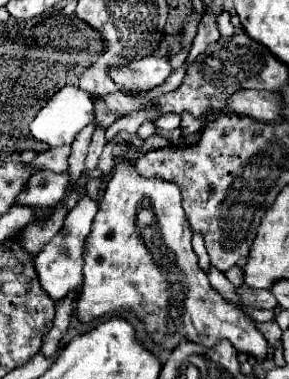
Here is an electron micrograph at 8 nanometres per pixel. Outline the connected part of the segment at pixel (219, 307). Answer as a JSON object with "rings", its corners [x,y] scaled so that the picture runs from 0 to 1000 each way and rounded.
{"rings":[[[422,420],[394,441],[394,462],[367,488],[367,509],[346,530],[346,551],[325,573],[318,609],[298,631],[291,652],[291,757],[270,789],[263,836],[277,852],[311,852],[381,821],[443,815],[457,821],[505,863],[519,868],[519,889],[561,921],[609,921],[623,894],[651,894],[664,905],[740,916],[754,900],[789,894],[824,926],[865,931],[879,942],[920,937],[920,894],[886,868],[879,847],[851,836],[824,810],[782,799],[747,768],[734,768],[720,747],[720,726],[685,704],[685,678],[657,646],[664,609],[657,588],[630,557],[623,499],[602,483],[567,472],[484,472],[471,451],[457,451],[457,425]]]}

